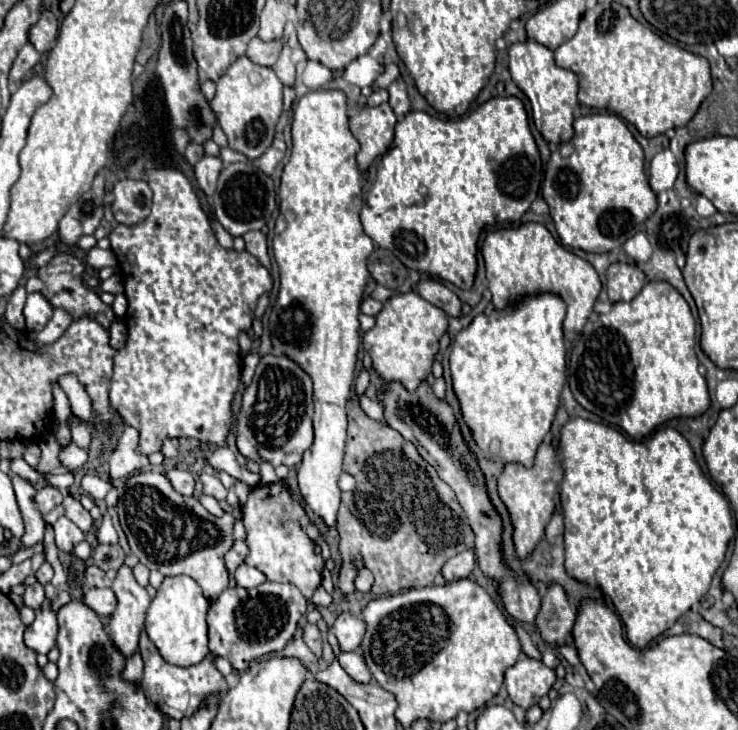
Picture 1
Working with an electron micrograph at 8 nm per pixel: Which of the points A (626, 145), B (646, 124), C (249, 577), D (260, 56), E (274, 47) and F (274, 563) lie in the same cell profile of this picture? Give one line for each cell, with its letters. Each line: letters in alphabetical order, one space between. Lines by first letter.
A
B
C
D E
F

